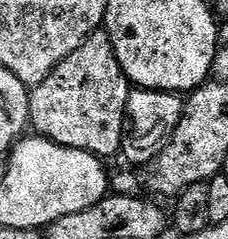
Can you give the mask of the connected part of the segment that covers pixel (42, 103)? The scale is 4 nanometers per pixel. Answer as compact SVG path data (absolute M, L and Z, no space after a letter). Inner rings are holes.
M107 32L94 33L73 55L57 63L45 83L30 90L30 128L61 147L92 153L100 159L108 159L114 153L116 156L123 148L123 128L132 88L121 63L117 63Z

